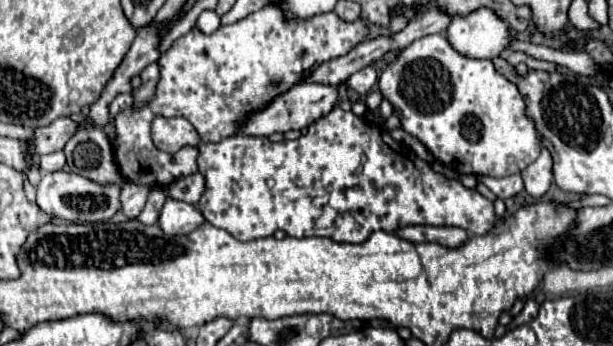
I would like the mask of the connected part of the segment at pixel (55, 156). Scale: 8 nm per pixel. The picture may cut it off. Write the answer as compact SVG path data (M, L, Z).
M54 151L52 155L42 155L40 157L40 169L42 171L60 171L66 163L66 157L62 151Z

